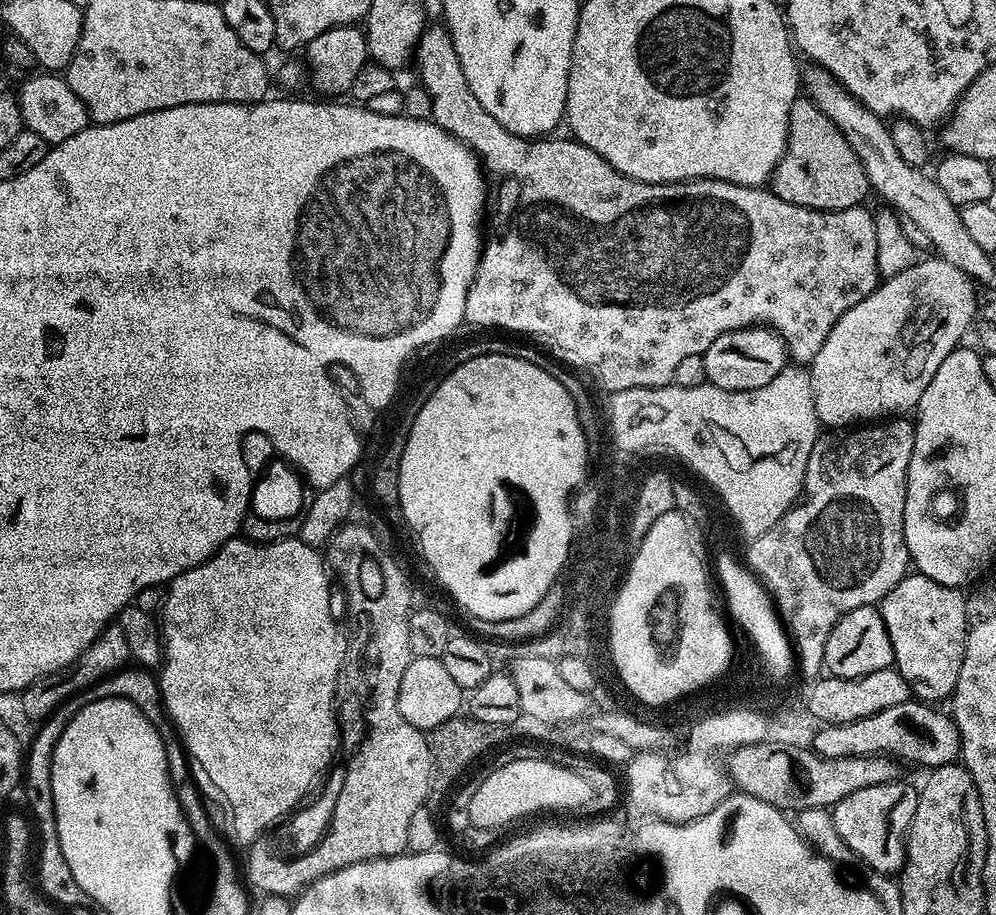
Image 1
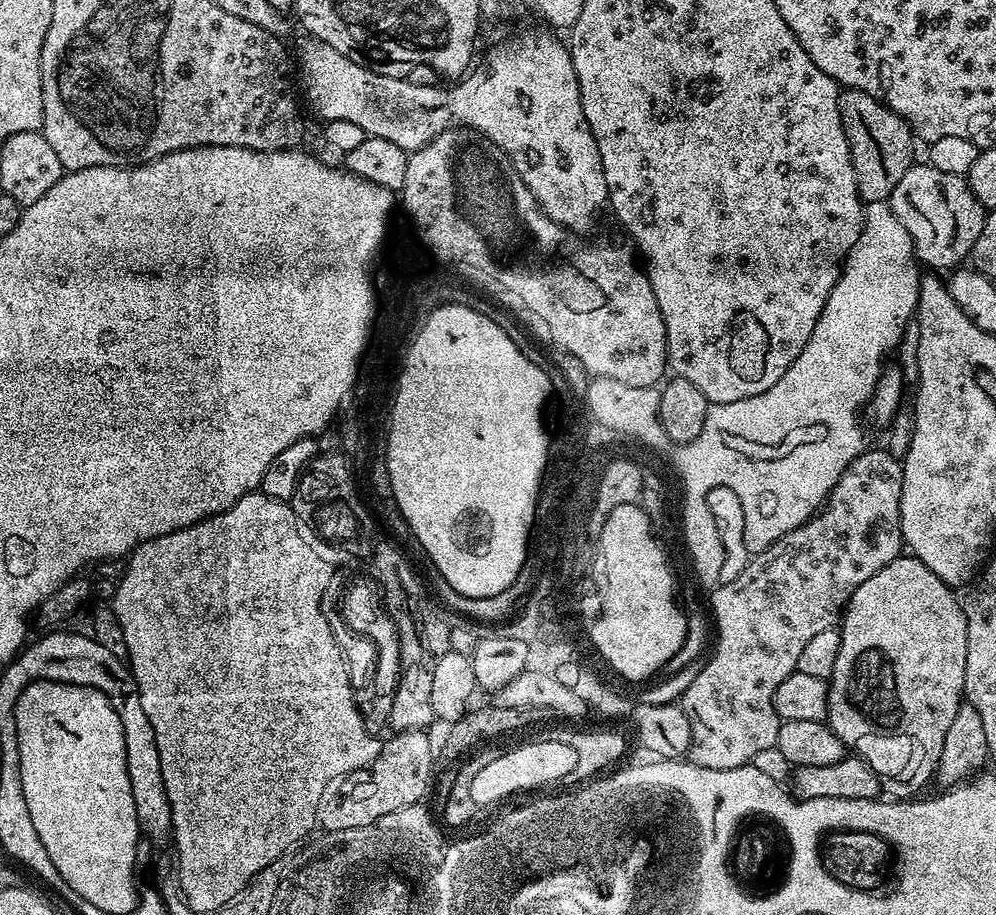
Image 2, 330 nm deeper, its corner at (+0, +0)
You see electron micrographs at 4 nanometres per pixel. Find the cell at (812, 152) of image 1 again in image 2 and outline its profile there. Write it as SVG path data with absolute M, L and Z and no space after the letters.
M844 88L841 91L840 117L850 146L850 158L860 199L868 204L879 200L887 201L902 176L906 174L906 170L910 170L914 163L912 128L904 117L890 110L887 104L881 104L870 94L853 88Z

